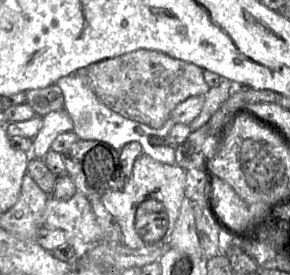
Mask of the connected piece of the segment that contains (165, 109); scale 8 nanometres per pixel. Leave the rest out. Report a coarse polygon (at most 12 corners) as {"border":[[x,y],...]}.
{"border":[[140,49],[75,72],[117,114],[162,127],[210,89],[204,69]]}

